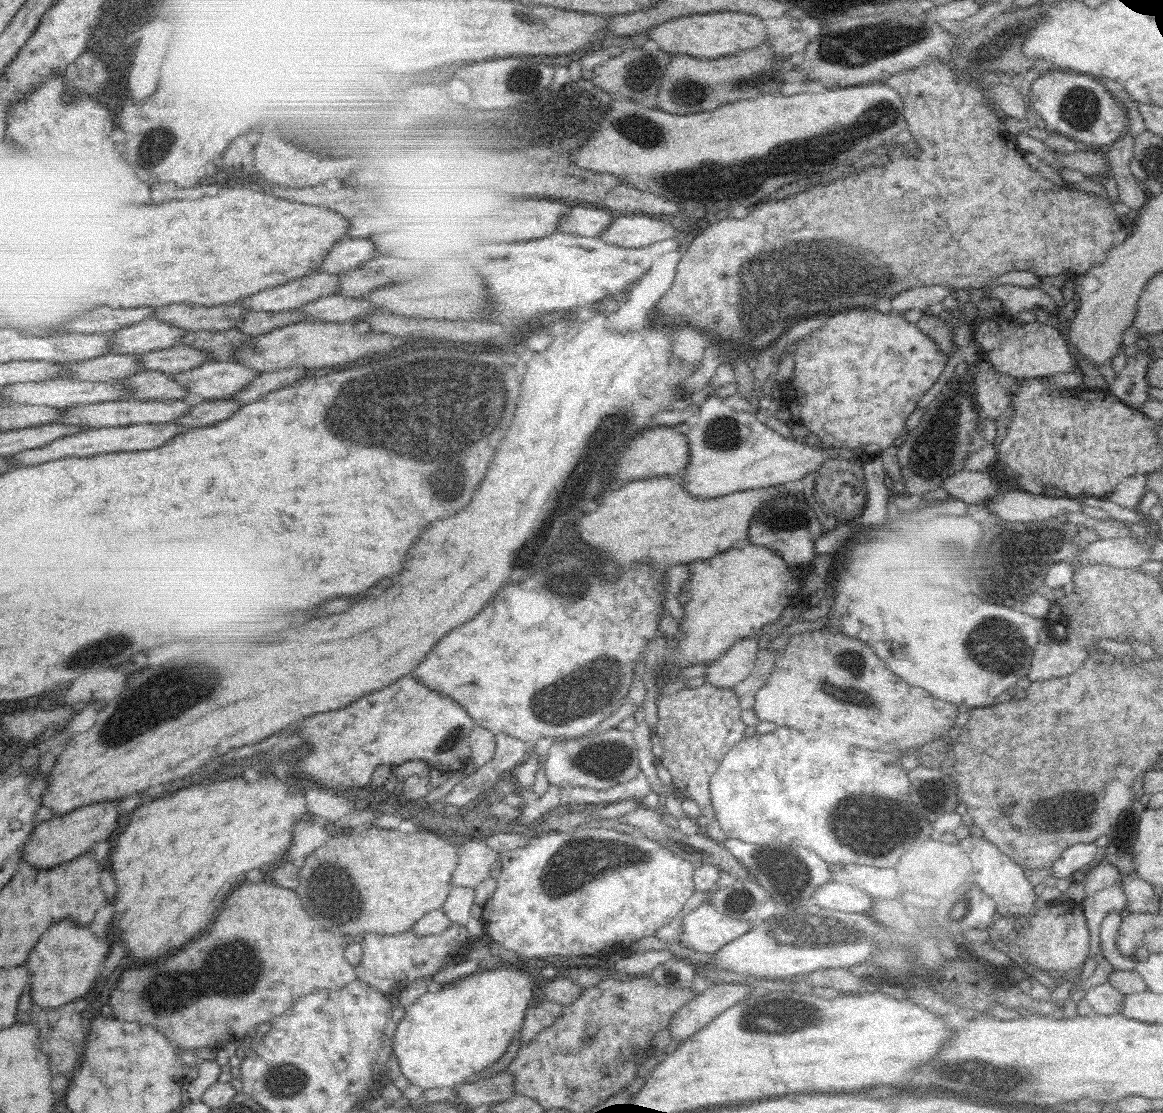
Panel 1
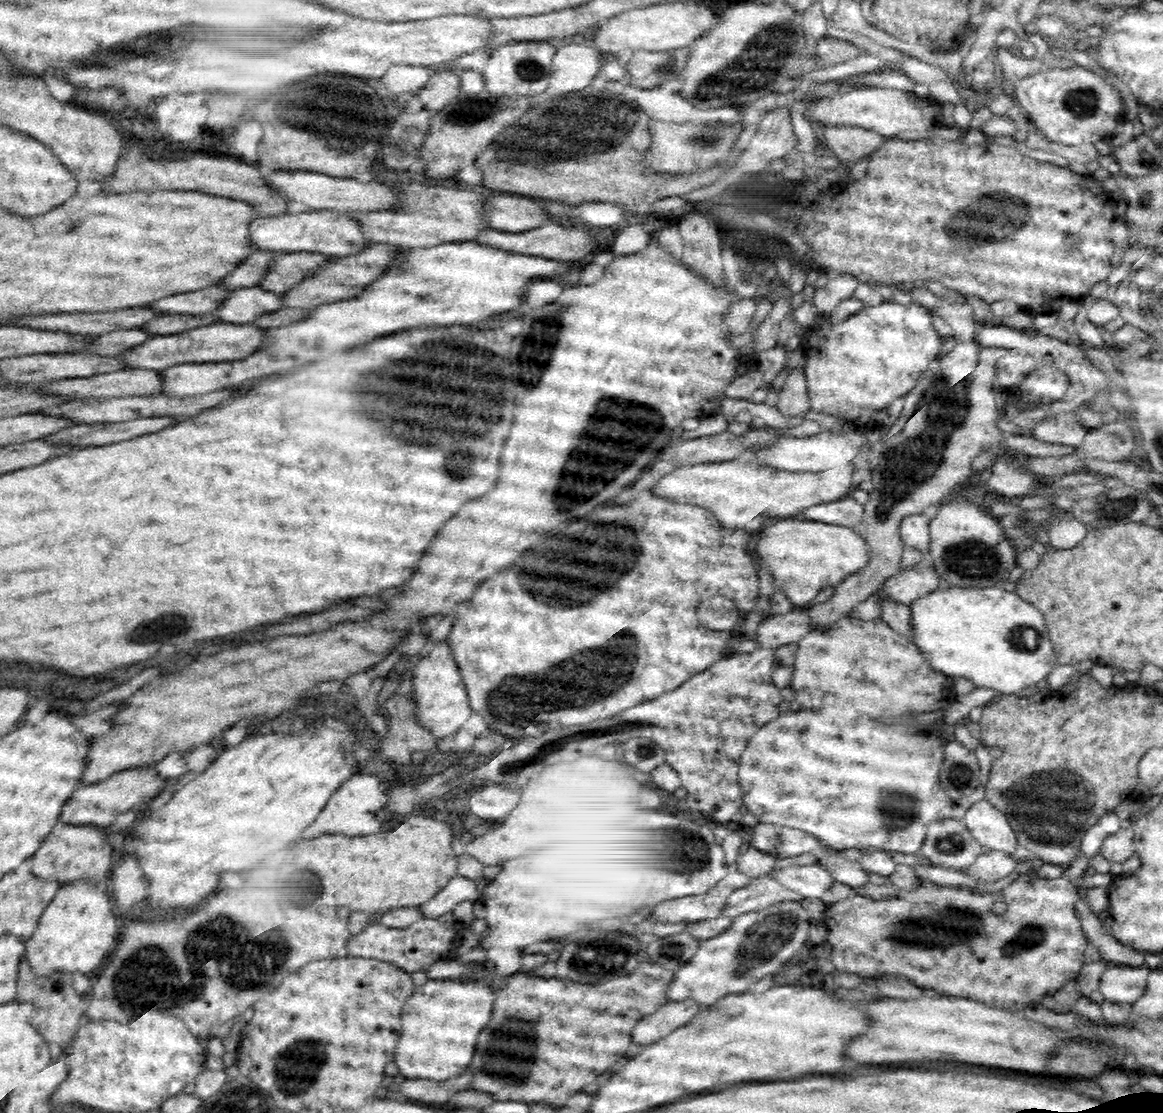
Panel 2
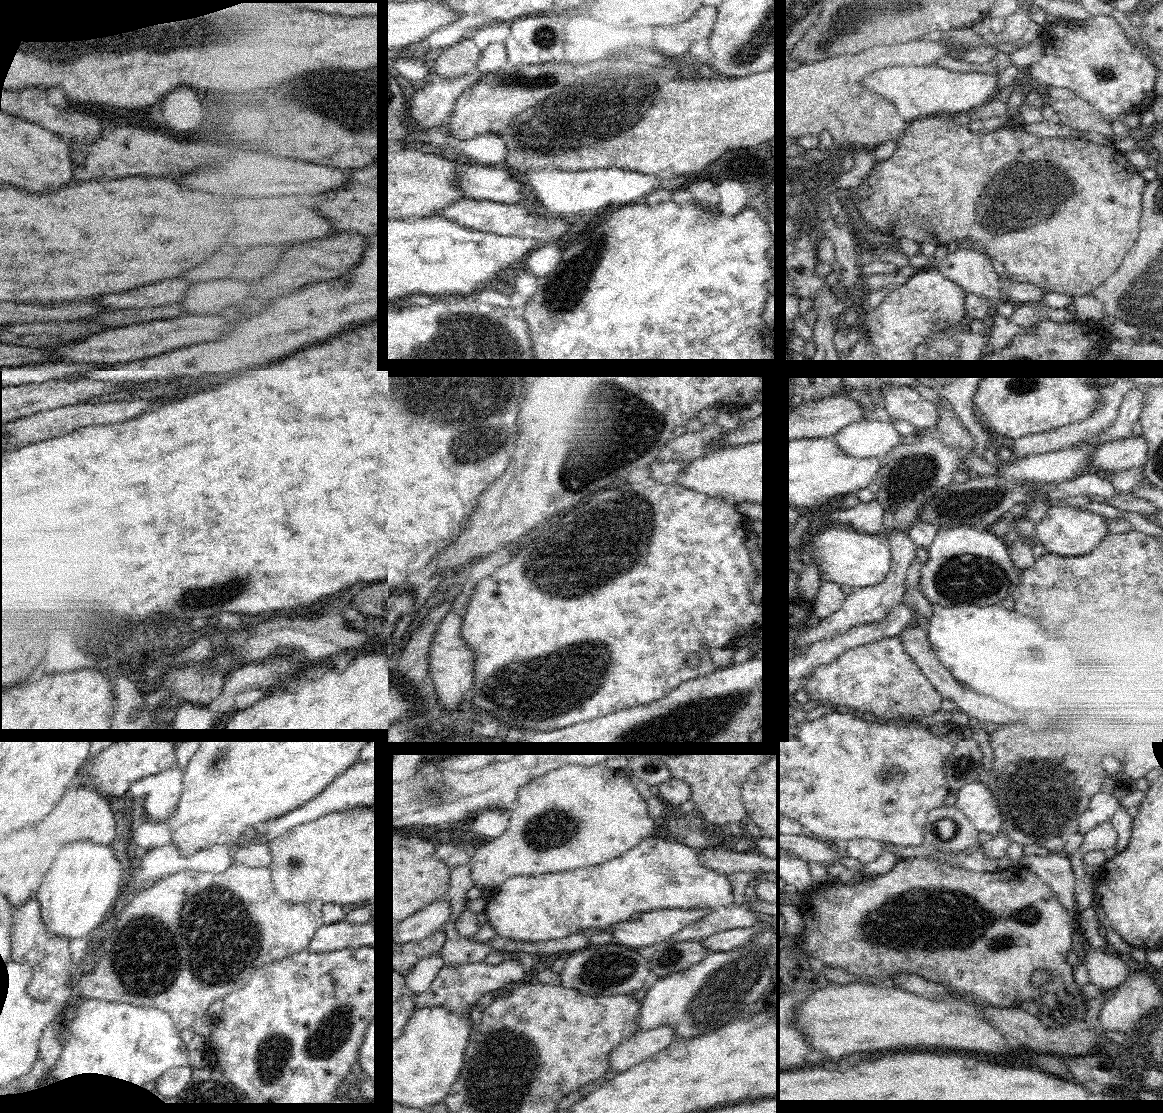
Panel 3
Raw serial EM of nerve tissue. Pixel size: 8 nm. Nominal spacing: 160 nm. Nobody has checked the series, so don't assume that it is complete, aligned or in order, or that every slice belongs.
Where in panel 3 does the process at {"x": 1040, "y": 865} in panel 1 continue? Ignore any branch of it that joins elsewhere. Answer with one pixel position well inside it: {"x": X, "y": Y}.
{"x": 1043, "y": 777}

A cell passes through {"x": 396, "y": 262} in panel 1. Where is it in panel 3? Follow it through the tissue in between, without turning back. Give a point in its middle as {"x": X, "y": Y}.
{"x": 254, "y": 262}

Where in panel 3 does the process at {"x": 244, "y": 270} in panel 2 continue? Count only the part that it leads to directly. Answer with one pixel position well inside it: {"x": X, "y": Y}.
{"x": 222, "y": 263}

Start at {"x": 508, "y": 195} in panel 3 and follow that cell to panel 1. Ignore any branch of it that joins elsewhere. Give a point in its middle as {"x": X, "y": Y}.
{"x": 584, "y": 221}

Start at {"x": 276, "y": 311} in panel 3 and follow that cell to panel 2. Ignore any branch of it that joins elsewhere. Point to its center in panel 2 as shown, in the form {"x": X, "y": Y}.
{"x": 461, "y": 282}

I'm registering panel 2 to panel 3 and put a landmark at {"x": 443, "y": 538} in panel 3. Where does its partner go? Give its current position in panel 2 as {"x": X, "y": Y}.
{"x": 445, "y": 541}

